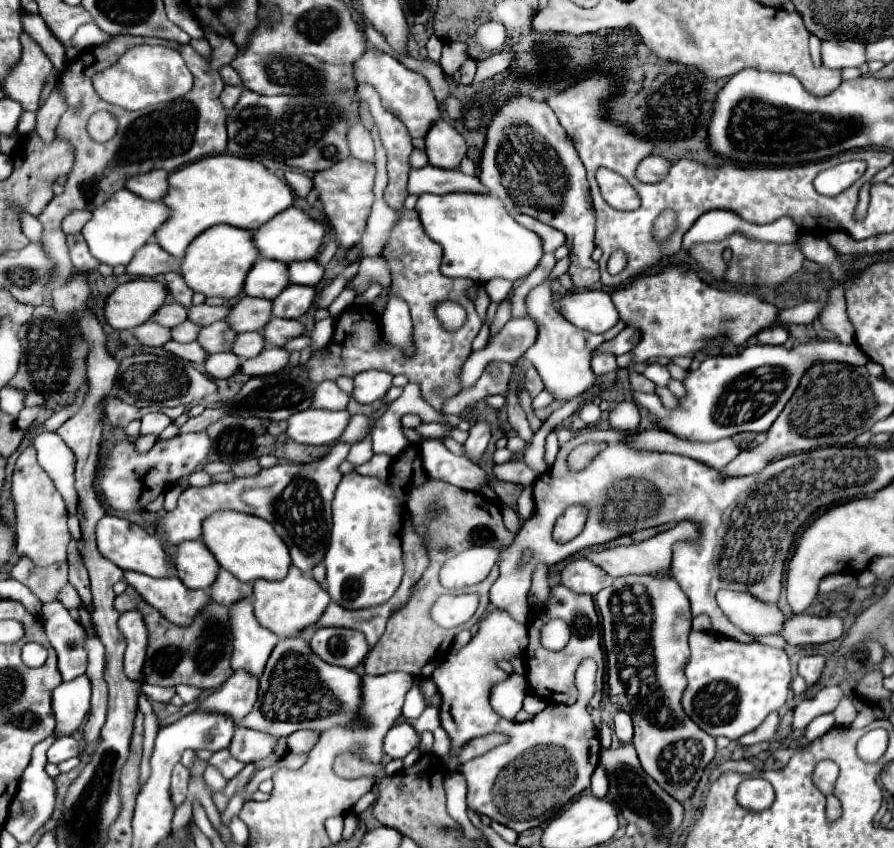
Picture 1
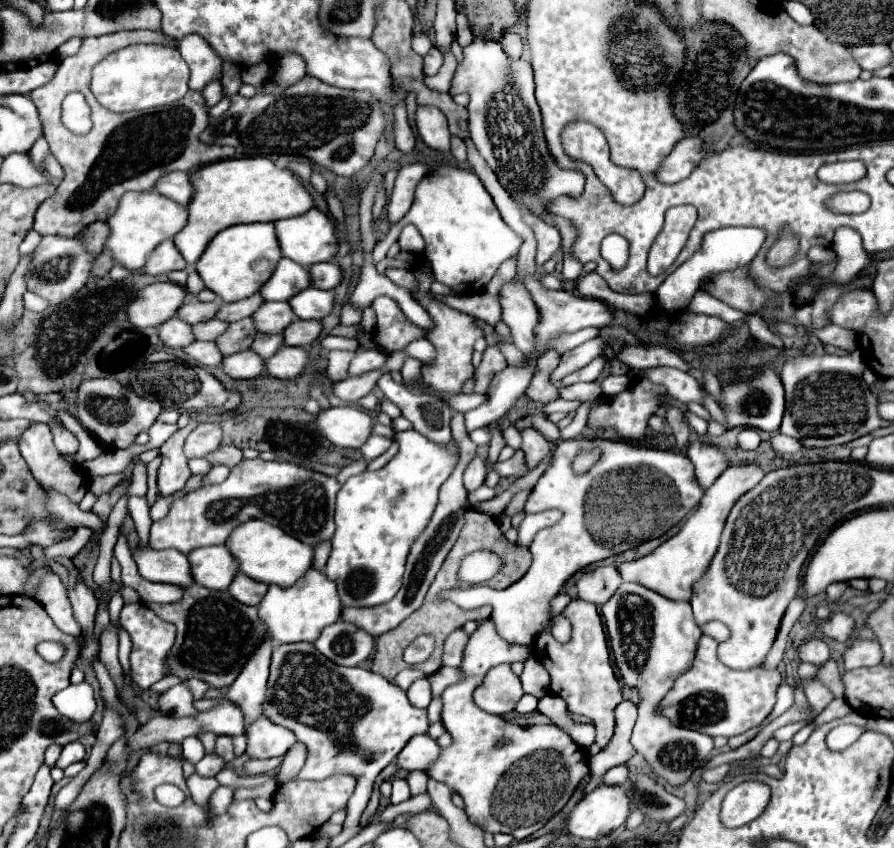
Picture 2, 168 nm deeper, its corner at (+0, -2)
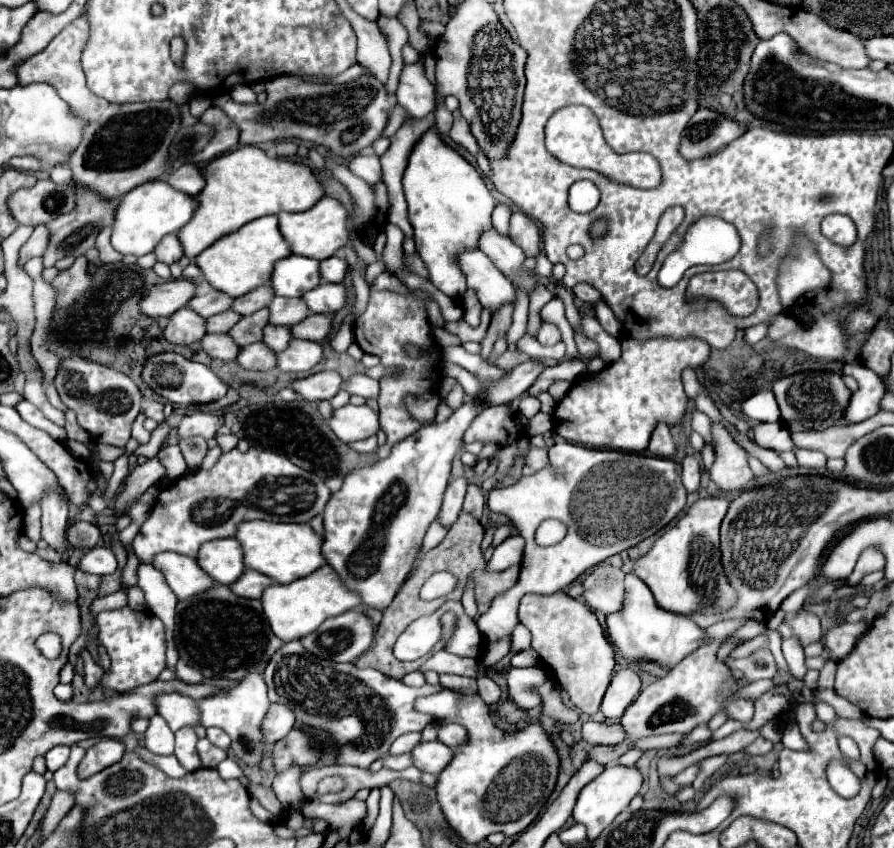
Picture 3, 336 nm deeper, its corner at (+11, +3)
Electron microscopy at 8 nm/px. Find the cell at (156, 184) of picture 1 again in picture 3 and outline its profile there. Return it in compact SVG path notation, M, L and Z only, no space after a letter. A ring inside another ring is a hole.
M183 164L179 170L171 172L165 178L165 182L171 188L175 188L175 190L187 194L187 196L197 196L203 190L203 186L205 186L205 180L201 178L199 168L193 166L193 164Z

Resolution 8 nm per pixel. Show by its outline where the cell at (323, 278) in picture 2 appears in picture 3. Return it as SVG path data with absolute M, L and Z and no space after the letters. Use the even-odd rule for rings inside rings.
M331 256L319 264L319 272L323 282L341 282L347 272L347 262L337 256Z

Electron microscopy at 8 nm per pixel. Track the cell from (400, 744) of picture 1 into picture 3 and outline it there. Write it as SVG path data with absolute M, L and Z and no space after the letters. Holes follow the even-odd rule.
M439 740L419 742L411 750L411 758L413 758L413 766L417 766L421 772L429 772L429 774L437 776L449 764L451 748Z

